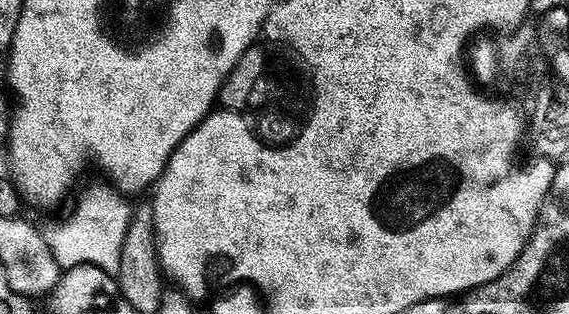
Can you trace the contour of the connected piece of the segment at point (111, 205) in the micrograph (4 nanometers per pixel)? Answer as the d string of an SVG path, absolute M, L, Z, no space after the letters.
M107 184L89 185L80 194L79 201L75 204L75 213L65 217L60 224L53 225L51 229L46 229L49 249L60 269L88 264L112 274L118 273L121 242L125 242L125 230L131 221L132 205L127 204L128 197L118 187Z

